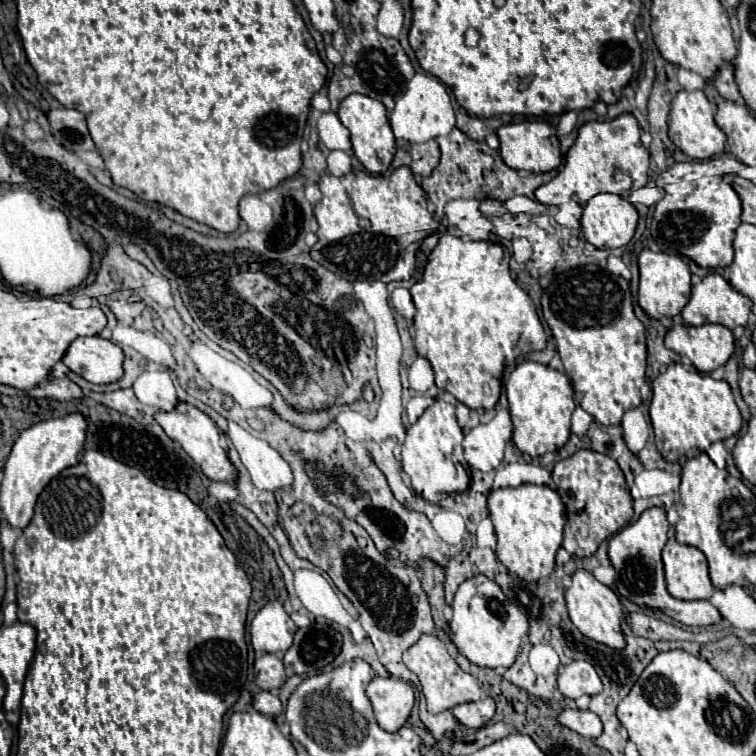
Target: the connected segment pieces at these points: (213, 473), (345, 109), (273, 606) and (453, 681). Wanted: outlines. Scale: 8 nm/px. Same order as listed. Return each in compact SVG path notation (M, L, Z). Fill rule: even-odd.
M179 401L177 407L173 411L161 411L155 413L155 421L163 427L163 431L177 443L181 443L181 447L185 449L185 453L201 467L201 471L213 479L213 481L235 481L237 479L237 471L231 465L231 461L227 459L225 449L219 443L219 429L215 425L215 421L211 417L207 417L203 411L199 411L197 407Z
M353 93L341 101L337 117L349 129L353 151L355 151L357 159L365 165L365 169L369 169L371 173L385 173L395 155L395 137L389 127L389 117L387 117L385 105L373 97Z
M269 601L251 621L253 649L263 653L283 653L291 647L295 631L297 627L283 605L279 601Z
M423 635L415 645L411 645L403 653L403 663L419 677L421 687L423 687L423 695L427 699L429 713L441 713L441 711L453 709L455 705L471 703L471 701L479 701L481 699L479 681L473 675L465 673L455 663L455 659L451 659L451 655L447 653L445 645L435 635Z

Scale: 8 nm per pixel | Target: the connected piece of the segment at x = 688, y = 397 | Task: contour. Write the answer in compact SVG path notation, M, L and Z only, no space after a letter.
M669 365L651 383L653 399L649 407L655 429L655 443L667 463L687 457L691 449L707 451L711 443L725 441L741 431L741 413L735 405L727 381L715 381L705 373L687 371L683 365Z

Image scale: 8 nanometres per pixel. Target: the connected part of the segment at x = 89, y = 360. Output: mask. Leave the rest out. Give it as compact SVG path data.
M99 335L77 337L61 361L89 383L113 383L123 377L121 347Z

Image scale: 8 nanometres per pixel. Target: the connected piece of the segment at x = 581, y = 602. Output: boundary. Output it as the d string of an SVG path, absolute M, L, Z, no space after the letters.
M577 571L571 577L569 587L565 589L565 599L567 599L567 609L569 617L575 623L575 627L589 639L595 639L597 643L603 643L613 649L625 647L625 633L621 631L621 621L625 615L625 609L619 601L619 597L603 583L599 583L589 571Z

